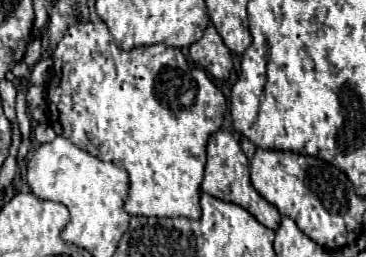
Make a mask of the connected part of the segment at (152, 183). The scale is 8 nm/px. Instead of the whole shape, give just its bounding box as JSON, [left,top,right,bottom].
[53,21,227,219]

